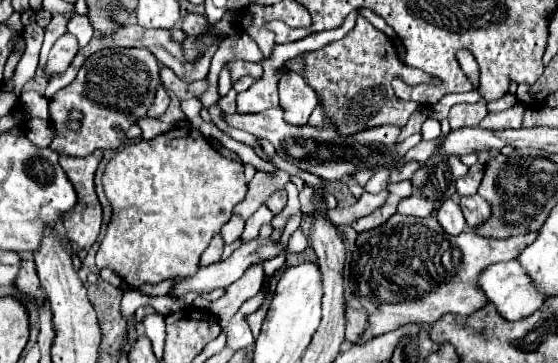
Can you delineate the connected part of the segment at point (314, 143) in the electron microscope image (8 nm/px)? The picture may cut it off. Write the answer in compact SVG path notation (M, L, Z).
M271 108L267 112L259 112L255 116L251 114L221 114L221 118L227 122L227 126L245 130L259 140L269 140L277 156L291 162L299 170L311 172L323 180L341 180L353 172L375 168L383 162L389 162L395 156L395 138L399 136L399 128L395 126L383 126L383 128L371 128L367 132L359 132L349 138L339 138L337 128L325 122L323 128L311 128L311 126L291 126L283 120L283 108Z

